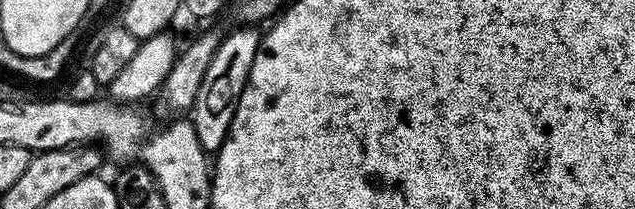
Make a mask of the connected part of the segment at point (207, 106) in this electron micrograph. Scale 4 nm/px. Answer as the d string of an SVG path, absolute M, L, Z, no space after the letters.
M250 25L231 30L226 40L216 49L208 65L208 73L204 73L204 85L200 85L200 93L192 108L192 122L196 129L196 137L207 153L216 153L221 149L230 132L240 93L244 89L246 78L252 69L252 61L258 52L260 35L254 31L257 30Z

